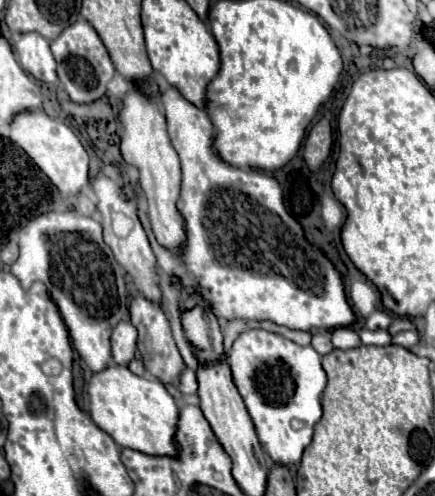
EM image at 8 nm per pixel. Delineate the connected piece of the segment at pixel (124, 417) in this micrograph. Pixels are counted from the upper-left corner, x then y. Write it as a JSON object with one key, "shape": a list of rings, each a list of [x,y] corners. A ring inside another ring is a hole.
{"shape":[[[108,365],[106,369],[90,375],[88,397],[92,421],[120,447],[130,447],[148,455],[178,455],[172,439],[176,433],[178,407],[160,381],[138,377],[128,367]]]}

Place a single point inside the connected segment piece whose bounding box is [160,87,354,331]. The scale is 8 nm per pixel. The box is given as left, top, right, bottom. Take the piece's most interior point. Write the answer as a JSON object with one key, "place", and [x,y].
{"place":[249,254]}

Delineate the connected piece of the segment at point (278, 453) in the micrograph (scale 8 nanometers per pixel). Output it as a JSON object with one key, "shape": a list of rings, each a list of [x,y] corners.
{"shape":[[[252,329],[246,333],[240,333],[236,341],[232,343],[232,349],[228,353],[228,361],[232,367],[234,383],[246,403],[246,409],[256,425],[258,439],[264,443],[264,449],[272,457],[274,463],[300,463],[300,455],[304,453],[304,447],[312,441],[312,429],[320,421],[322,415],[322,391],[326,387],[326,373],[320,365],[320,355],[312,347],[296,345],[290,339],[284,339],[276,333]]]}

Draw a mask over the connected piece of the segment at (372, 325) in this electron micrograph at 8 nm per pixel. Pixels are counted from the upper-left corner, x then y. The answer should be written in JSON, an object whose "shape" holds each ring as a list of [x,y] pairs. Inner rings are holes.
{"shape":[[[376,311],[376,313],[366,317],[366,329],[370,329],[370,331],[374,331],[374,329],[388,329],[390,321],[392,319],[390,319],[390,315],[386,311]]]}

